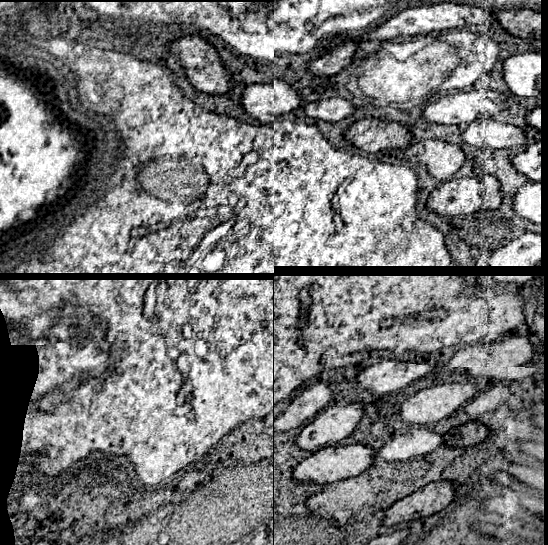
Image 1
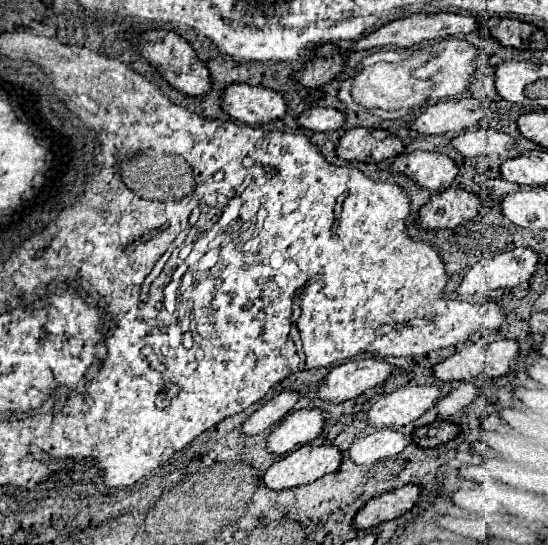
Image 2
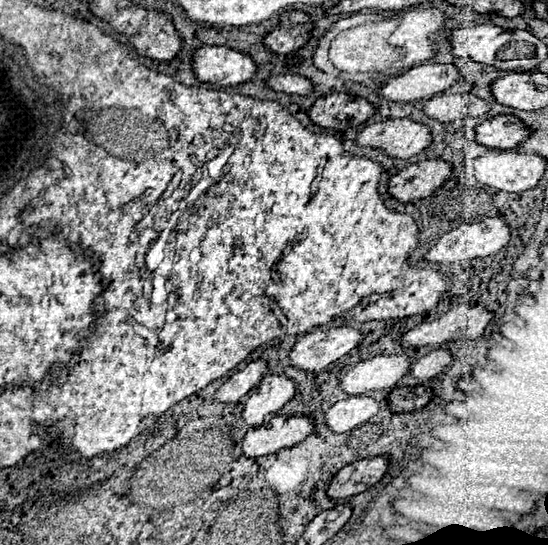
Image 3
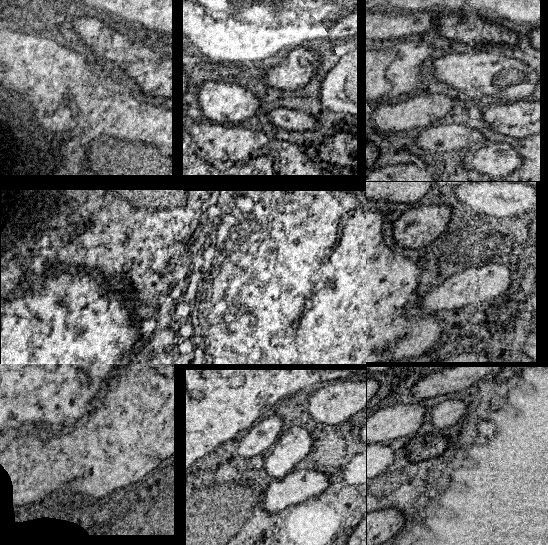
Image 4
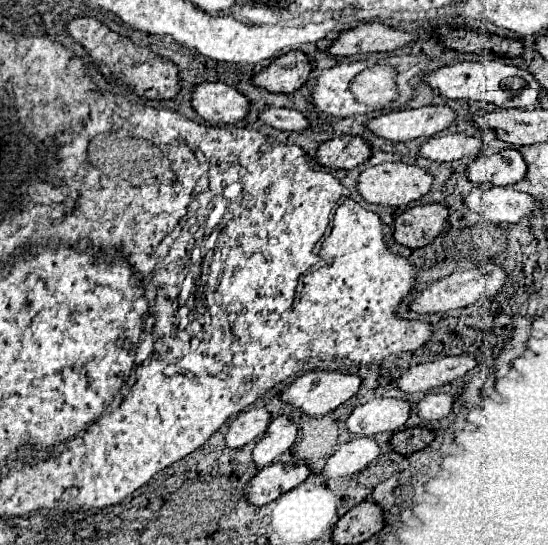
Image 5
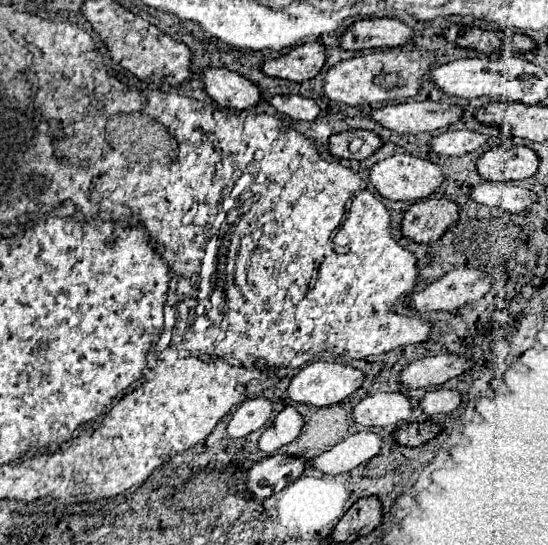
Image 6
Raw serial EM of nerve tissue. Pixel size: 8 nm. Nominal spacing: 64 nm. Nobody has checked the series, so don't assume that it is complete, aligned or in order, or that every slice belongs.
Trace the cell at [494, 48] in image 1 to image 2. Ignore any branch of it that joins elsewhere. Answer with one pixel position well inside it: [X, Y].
[454, 68]

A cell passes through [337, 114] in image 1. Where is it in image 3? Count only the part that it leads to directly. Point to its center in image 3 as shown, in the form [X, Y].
[294, 85]

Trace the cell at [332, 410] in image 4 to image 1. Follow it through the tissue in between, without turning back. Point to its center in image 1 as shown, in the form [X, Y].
[391, 376]

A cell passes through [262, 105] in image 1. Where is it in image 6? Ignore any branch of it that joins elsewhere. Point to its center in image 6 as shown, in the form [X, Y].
[229, 90]

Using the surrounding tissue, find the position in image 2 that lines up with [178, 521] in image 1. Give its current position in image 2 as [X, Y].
[153, 517]

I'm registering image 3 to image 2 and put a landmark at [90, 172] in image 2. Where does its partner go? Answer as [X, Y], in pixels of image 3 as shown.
[72, 136]

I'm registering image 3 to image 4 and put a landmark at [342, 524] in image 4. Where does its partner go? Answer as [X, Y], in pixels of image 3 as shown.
[316, 475]

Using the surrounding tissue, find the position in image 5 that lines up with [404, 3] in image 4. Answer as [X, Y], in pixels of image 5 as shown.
[418, 11]

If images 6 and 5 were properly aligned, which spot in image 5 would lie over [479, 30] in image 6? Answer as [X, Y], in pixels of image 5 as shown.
[457, 37]

